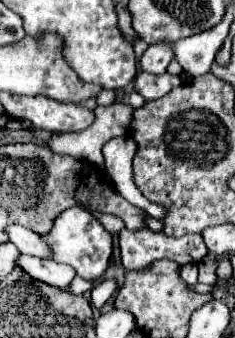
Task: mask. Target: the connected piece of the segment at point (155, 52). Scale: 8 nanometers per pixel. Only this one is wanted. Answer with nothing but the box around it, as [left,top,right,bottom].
[140,43,172,75]

